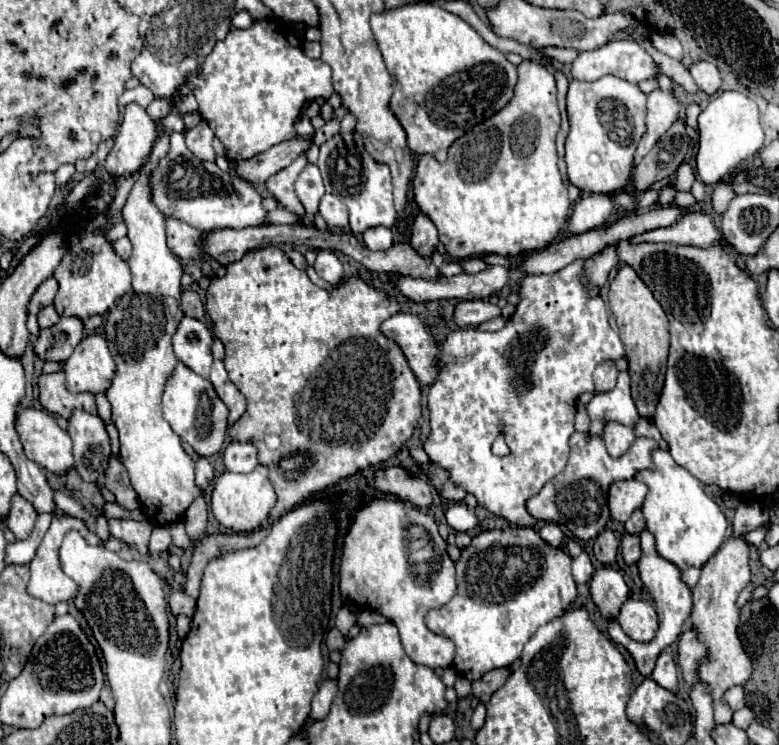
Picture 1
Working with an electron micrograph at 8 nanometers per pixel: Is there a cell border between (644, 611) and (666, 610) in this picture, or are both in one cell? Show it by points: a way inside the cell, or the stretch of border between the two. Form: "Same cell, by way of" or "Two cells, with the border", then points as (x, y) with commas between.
Two cells, with the border (616, 618), (620, 629), (631, 640), (638, 643), (651, 642), (658, 632), (658, 616), (655, 605), (650, 599)

